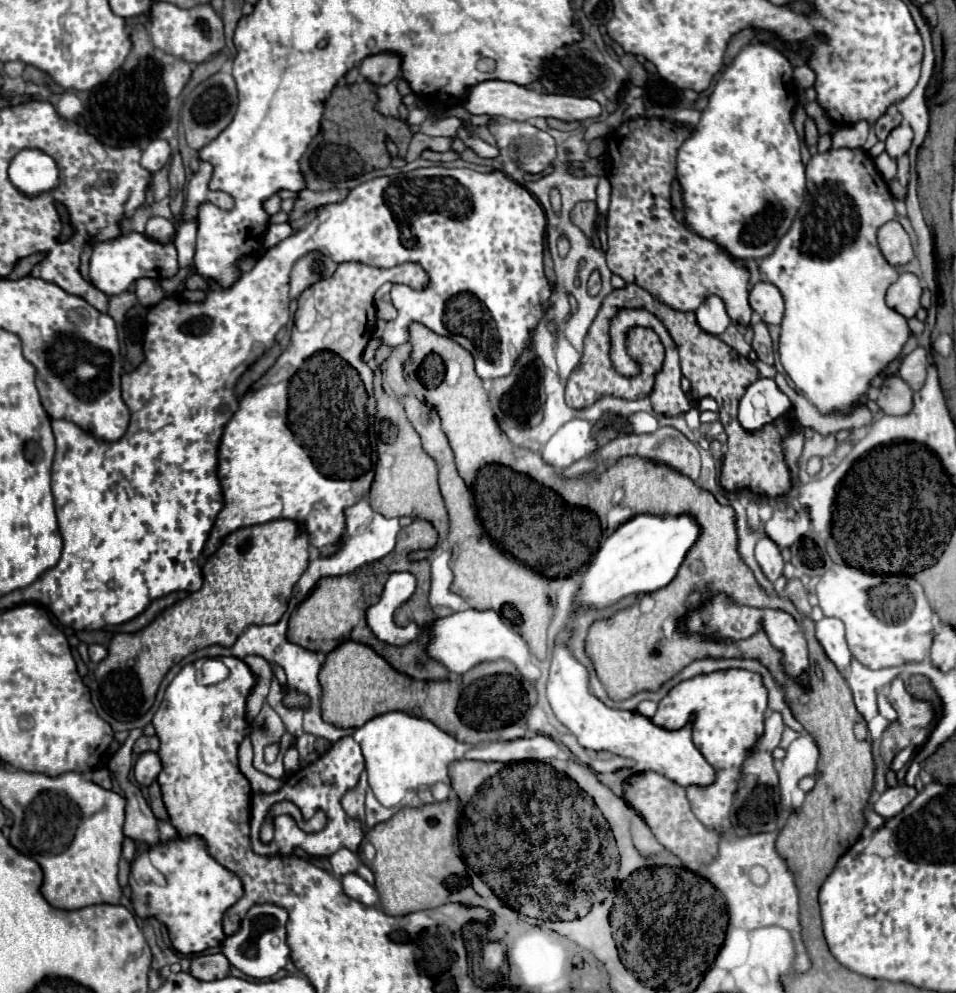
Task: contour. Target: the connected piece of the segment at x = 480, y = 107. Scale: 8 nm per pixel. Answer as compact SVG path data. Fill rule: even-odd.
M483 81L475 85L469 97L463 101L463 107L473 115L489 115L489 117L507 117L515 121L527 121L533 117L555 117L561 121L585 121L597 119L603 113L603 107L591 97L571 97L571 95L541 95L533 89L521 87L517 83L505 81Z

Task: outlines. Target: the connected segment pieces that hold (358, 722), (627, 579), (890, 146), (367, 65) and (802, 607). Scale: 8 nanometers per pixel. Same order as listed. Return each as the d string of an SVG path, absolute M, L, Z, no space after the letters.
M357 641L341 643L325 657L319 673L319 683L323 687L323 719L335 727L347 729L361 727L369 719L389 713L391 707L383 707L383 703L379 703L379 679L383 679L383 675L391 675L391 679L395 679L395 669L381 655L375 655L371 647Z
M635 515L631 521L621 525L591 557L587 575L583 579L577 603L607 607L631 593L647 593L665 587L677 573L687 551L699 537L699 527L693 517L653 517Z
M899 125L897 129L891 131L891 135L885 141L887 155L891 159L899 159L901 155L905 155L909 151L911 141L913 141L913 129L907 127L907 125Z
M391 53L371 55L359 65L359 73L377 87L387 85L399 75L399 57Z
M789 579L787 581L783 597L791 599L791 603L797 607L799 613L803 613L803 615L811 613L811 605L807 601L807 591L805 591L805 587L803 587L803 583L799 579Z

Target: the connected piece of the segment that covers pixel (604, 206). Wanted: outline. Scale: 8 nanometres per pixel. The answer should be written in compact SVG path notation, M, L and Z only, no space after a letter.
M600 177L596 191L597 191L596 204L597 204L598 217L596 219L594 227L596 230L599 230L602 214L608 210L610 203L611 185L607 177Z

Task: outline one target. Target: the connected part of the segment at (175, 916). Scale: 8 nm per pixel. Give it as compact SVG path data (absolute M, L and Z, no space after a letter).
M187 837L163 843L149 849L149 859L157 871L167 879L167 885L137 885L131 879L131 903L141 919L157 917L169 929L171 945L183 953L203 953L205 949L221 947L223 933L223 913L241 899L243 883L241 879L219 865L209 853L199 837Z

